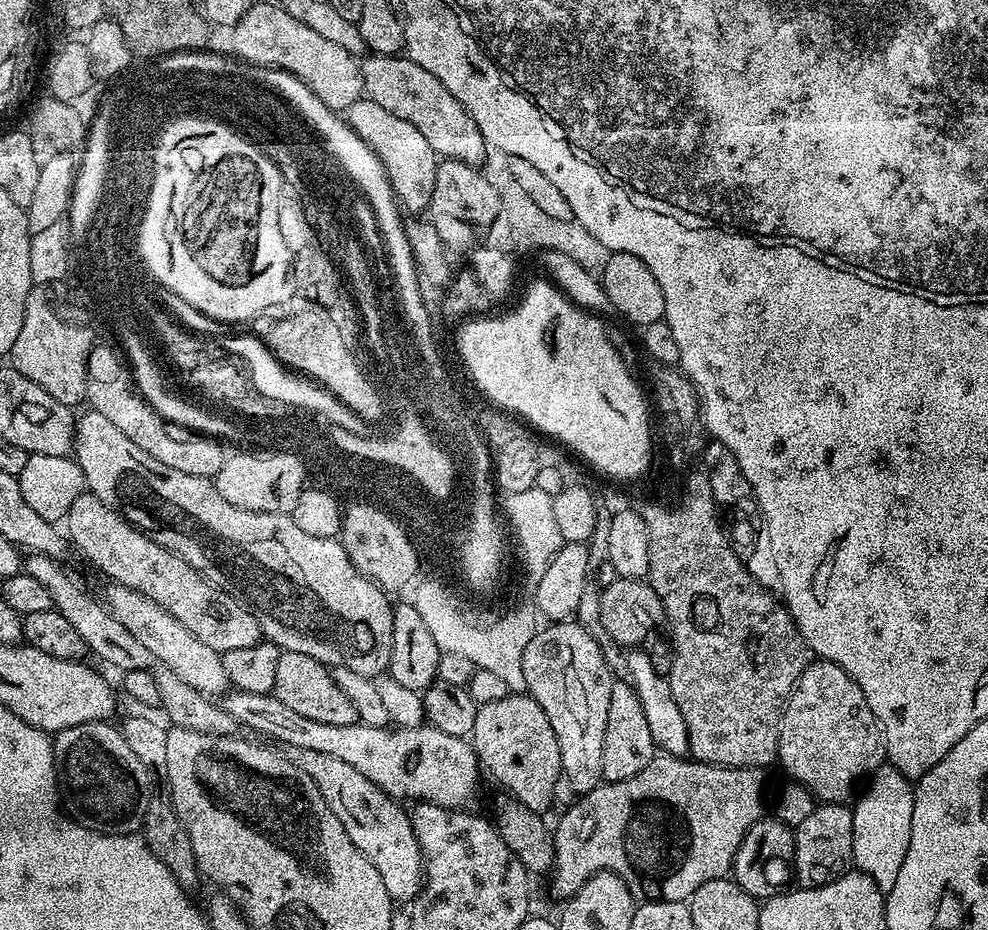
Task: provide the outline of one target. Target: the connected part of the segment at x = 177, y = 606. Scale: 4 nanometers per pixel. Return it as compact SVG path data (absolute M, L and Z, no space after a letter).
M85 494L77 498L74 506L70 506L66 517L66 536L76 543L76 548L97 568L105 572L109 581L130 586L130 590L138 590L138 594L146 594L162 610L174 614L194 638L206 642L210 650L225 652L238 650L241 646L254 646L261 640L260 627L254 618L221 588L209 584L204 577L190 567L182 558L178 558L170 550L158 546L156 541L145 536L139 528L129 524L119 512L97 496Z

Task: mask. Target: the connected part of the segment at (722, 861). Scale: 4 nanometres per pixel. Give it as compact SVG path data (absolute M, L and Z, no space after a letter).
M657 754L641 772L634 774L634 778L599 783L596 788L583 793L579 797L580 801L570 805L561 814L560 821L554 824L556 862L550 873L553 894L561 896L561 898L570 897L594 874L605 870L627 877L629 864L636 871L636 876L640 879L640 888L645 892L645 897L648 900L687 901L694 894L694 890L698 890L698 886L702 886L702 882L710 882L714 878L725 878L731 873L732 863L738 854L738 846L742 842L742 838L746 838L746 830L750 830L750 826L754 826L754 822L758 822L765 815L764 774L766 774L764 768L723 768L720 764L704 764L701 760Z

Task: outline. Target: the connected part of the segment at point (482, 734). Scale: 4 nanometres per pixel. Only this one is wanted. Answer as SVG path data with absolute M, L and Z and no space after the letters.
M509 694L488 704L479 705L476 709L470 743L476 750L476 759L480 761L483 771L487 775L489 772L504 787L501 789L515 796L518 803L527 806L531 812L547 813L547 808L551 806L552 799L556 796L556 783L561 783L562 771L558 738L550 726L549 719L541 715L538 702L528 694Z

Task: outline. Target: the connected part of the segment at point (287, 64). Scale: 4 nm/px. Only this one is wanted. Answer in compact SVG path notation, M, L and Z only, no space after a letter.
M253 3L246 14L230 30L236 36L236 48L254 60L271 61L282 65L280 71L297 76L332 113L340 114L342 105L361 103L364 83L360 73L360 60L342 46L334 46L330 38L322 38L310 26L290 18L279 3Z

